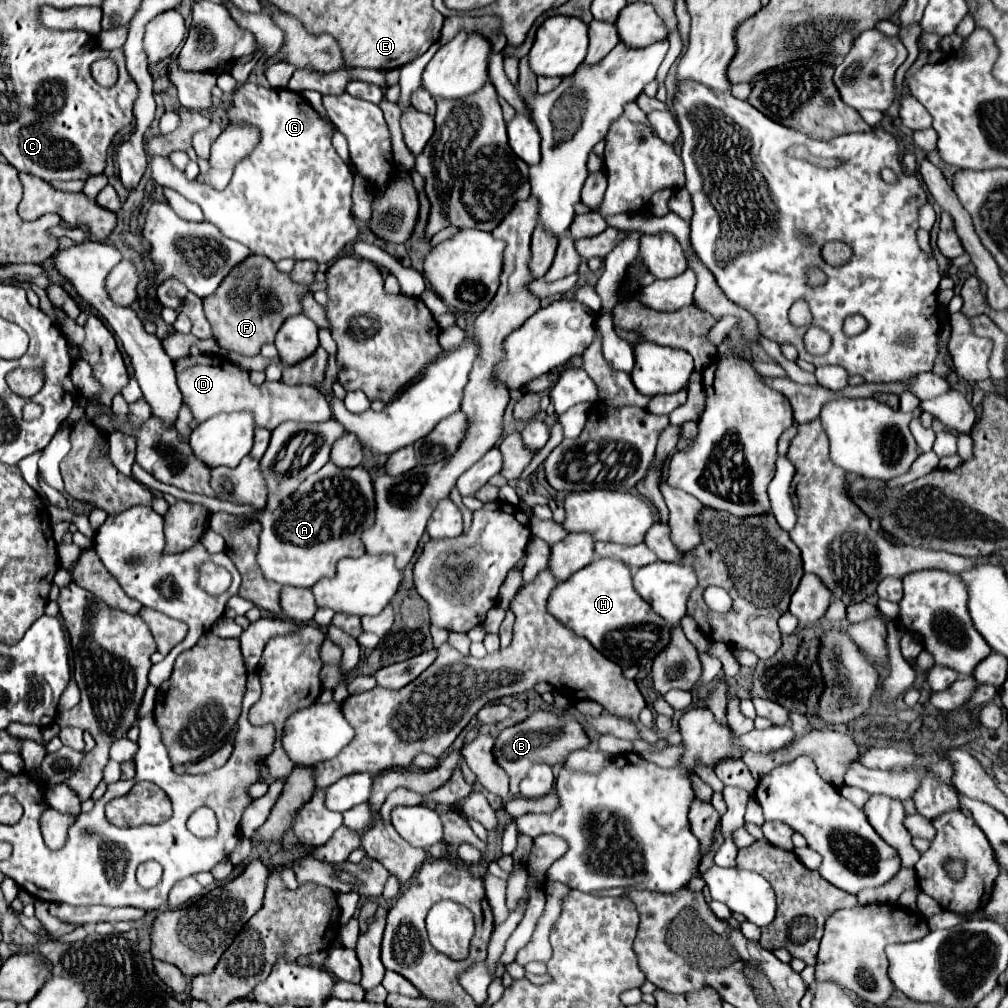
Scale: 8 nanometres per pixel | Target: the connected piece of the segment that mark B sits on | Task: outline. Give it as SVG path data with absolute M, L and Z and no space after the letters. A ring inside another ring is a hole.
M538 710L534 714L530 714L526 720L502 730L498 734L496 740L496 748L494 748L494 756L498 760L498 764L508 772L510 776L510 792L514 796L518 796L518 784L522 778L526 778L528 770L536 764L536 762L546 762L548 766L556 766L562 764L570 752L586 748L590 744L588 734L584 732L584 728L580 726L580 722L570 714L554 714L554 712L546 712L546 710Z

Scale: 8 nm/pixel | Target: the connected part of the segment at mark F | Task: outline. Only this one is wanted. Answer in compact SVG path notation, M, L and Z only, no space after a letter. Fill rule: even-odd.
M248 256L238 268L222 280L222 284L216 288L214 294L206 296L204 302L204 314L212 326L212 334L218 340L218 344L230 352L238 352L242 356L256 356L264 344L272 344L276 332L284 324L286 318L300 314L300 296L306 286L300 286L290 280L288 274L282 274L276 270L272 260L266 260L266 256ZM236 278L256 278L256 286L240 288ZM230 292L236 294L248 294L248 302L242 298L242 308L236 308L230 302Z

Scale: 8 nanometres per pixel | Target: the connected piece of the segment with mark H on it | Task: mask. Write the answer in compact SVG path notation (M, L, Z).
M596 558L558 584L546 604L548 612L576 636L586 638L598 652L618 666L646 668L670 642L670 626L632 588L630 568L616 558Z

